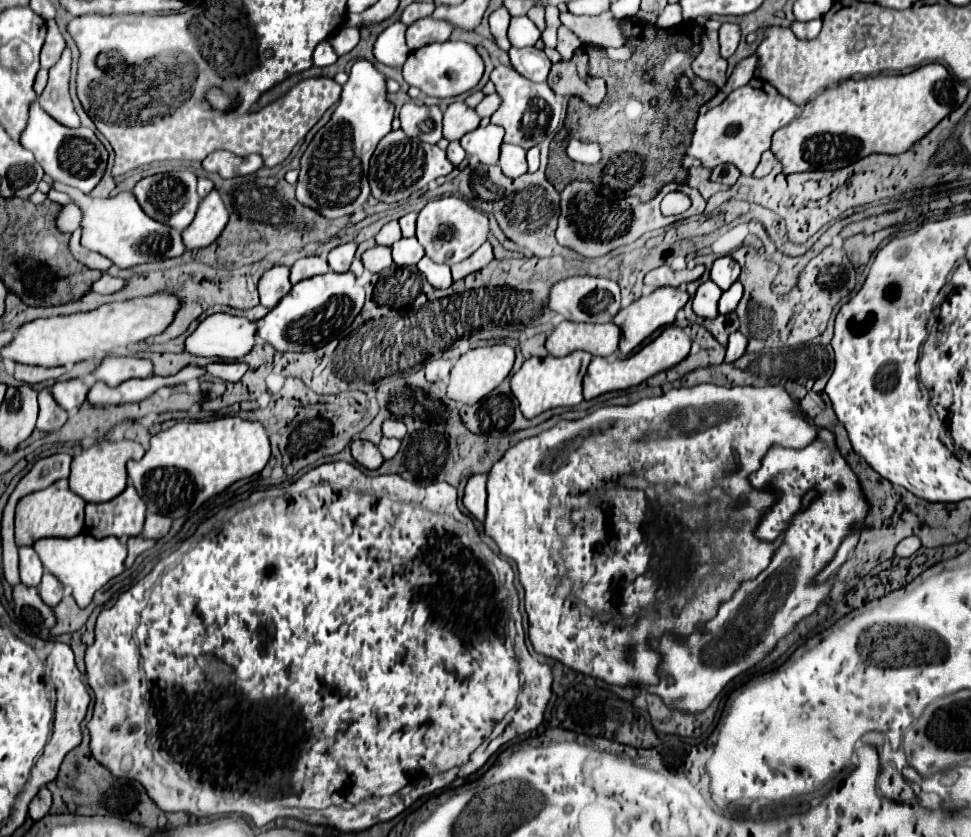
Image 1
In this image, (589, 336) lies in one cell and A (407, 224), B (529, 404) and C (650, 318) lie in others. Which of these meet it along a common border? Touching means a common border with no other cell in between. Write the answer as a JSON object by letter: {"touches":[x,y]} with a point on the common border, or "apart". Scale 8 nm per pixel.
{"A":"apart","B":{"touches":[571,352]},"C":{"touches":[619,335]}}

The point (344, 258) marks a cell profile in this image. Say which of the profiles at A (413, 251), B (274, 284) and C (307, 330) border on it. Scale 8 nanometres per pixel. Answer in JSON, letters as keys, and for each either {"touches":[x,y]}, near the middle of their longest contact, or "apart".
{"A":"apart","B":"apart","C":{"touches":[339,272]}}

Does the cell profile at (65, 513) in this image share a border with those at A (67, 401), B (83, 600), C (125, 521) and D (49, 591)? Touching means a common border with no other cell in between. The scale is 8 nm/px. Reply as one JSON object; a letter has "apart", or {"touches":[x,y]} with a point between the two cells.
{"A":"apart","B":{"touches":[57,537]},"C":{"touches":[84,517]},"D":"apart"}

